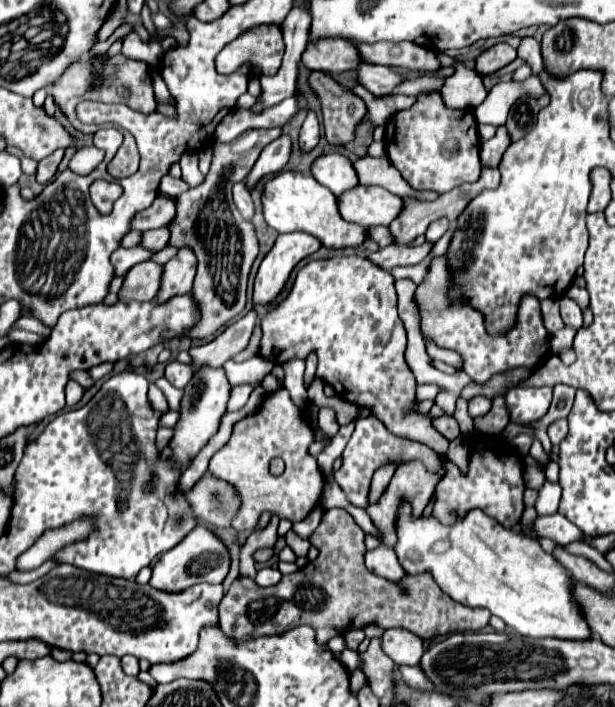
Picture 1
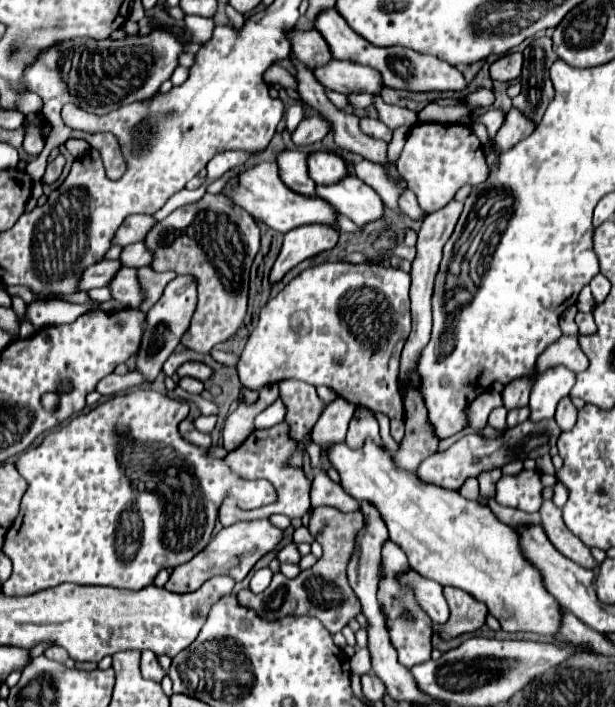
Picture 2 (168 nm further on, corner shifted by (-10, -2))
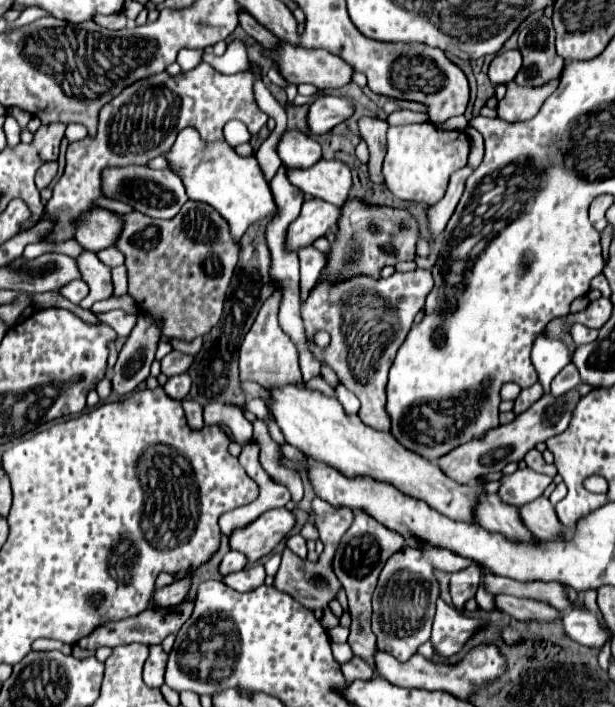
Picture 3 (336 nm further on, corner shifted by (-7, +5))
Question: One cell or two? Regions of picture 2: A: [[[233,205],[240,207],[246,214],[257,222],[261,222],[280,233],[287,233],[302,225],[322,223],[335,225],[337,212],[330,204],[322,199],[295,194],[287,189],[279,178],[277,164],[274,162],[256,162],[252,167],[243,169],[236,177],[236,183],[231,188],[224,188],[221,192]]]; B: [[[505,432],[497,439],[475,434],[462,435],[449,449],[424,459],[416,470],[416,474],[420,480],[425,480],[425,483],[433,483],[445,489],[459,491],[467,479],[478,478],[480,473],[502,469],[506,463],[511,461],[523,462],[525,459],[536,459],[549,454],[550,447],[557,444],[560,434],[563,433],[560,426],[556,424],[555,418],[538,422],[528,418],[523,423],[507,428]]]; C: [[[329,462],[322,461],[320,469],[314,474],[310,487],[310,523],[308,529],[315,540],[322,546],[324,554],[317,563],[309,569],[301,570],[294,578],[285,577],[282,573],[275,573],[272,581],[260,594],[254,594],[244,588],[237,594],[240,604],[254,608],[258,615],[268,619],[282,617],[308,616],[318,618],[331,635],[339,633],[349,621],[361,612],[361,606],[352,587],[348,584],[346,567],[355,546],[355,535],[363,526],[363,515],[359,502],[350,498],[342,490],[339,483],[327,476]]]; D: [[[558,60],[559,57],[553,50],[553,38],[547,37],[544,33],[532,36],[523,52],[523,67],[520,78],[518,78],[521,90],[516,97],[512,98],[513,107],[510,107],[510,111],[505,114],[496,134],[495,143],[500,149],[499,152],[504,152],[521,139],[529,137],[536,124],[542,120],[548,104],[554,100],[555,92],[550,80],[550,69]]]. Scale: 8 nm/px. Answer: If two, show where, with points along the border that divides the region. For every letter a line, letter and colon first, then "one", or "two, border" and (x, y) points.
A: one
B: one
C: two, border (312, 509), (316, 506), (329, 505), (342, 511), (358, 511)
D: two, border (513, 106), (516, 106), (526, 114), (535, 124)

